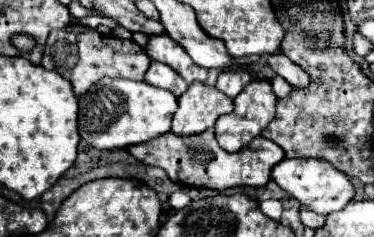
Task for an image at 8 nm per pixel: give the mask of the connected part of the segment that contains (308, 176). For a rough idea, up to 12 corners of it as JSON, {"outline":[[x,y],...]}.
{"outline":[[283,159],[271,177],[321,215],[355,195],[323,159]]}

